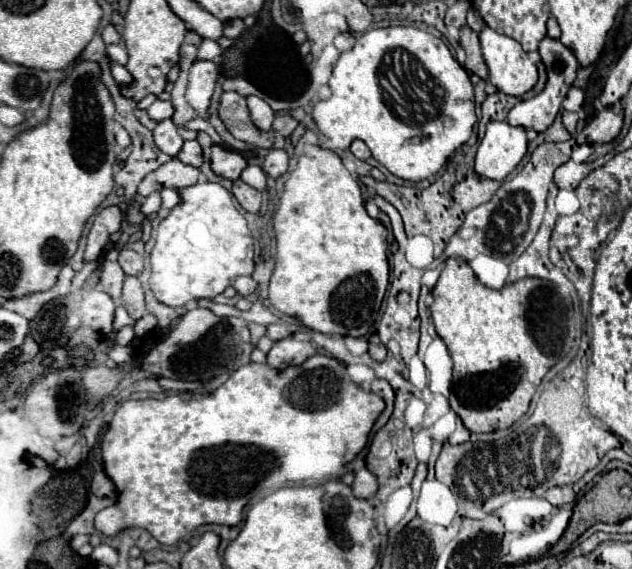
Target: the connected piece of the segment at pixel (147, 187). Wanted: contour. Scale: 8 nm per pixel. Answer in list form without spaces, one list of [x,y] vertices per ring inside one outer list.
[[[171,159],[165,165],[161,165],[157,171],[149,173],[141,183],[137,193],[141,197],[147,197],[153,191],[161,191],[165,187],[173,189],[185,189],[189,185],[195,185],[199,181],[199,169],[189,167],[181,163],[179,159]]]

